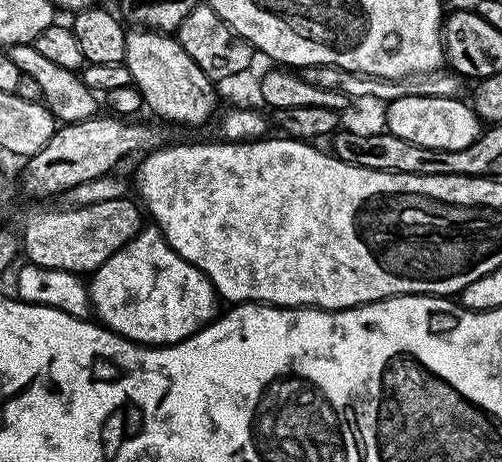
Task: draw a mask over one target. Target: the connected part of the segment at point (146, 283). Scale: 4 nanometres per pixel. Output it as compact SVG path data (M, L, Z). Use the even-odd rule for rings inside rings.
M156 228L138 230L126 246L115 252L115 256L107 259L98 270L92 271L87 289L89 305L96 321L105 329L136 342L138 346L173 346L202 330L219 314L219 295L209 277L177 255Z

